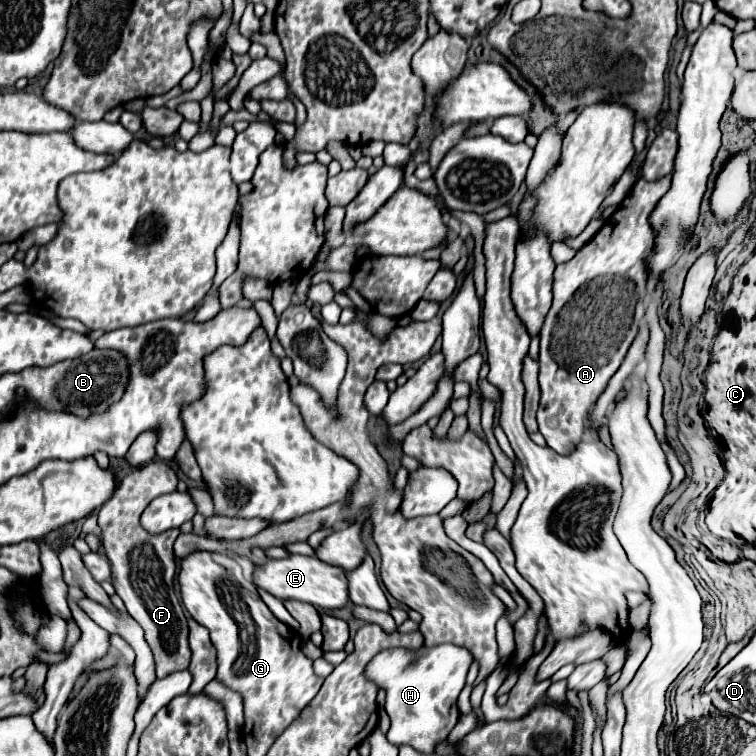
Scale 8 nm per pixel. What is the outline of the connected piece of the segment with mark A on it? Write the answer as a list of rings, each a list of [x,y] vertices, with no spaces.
[[[672,176],[654,182],[636,180],[628,196],[622,200],[622,206],[604,220],[596,236],[582,246],[570,262],[556,266],[552,282],[554,304],[540,330],[538,382],[542,398],[538,408],[538,426],[548,446],[562,456],[568,456],[578,442],[582,442],[586,414],[604,392],[612,374],[620,368],[632,340],[636,338],[638,322],[644,314],[642,304],[648,294],[646,260],[654,250],[656,238],[656,232],[650,226],[650,214],[658,200],[670,190],[670,180]]]

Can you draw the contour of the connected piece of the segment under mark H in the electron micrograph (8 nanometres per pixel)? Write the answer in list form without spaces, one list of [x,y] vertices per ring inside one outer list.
[[[440,644],[434,648],[386,648],[378,652],[366,666],[364,676],[386,692],[384,710],[390,716],[386,738],[400,746],[408,744],[418,752],[432,754],[440,740],[446,740],[458,722],[456,698],[466,682],[466,672],[472,664],[472,654],[466,648]]]

